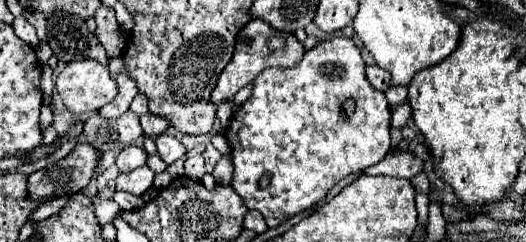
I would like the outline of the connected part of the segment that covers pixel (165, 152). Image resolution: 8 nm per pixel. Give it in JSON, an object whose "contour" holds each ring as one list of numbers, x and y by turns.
{"contour":[[163,133,163,135,155,137,155,145,157,145,157,155,159,155,167,165,171,165,173,161,177,161,179,157,185,155,185,147,183,147,173,135]]}

